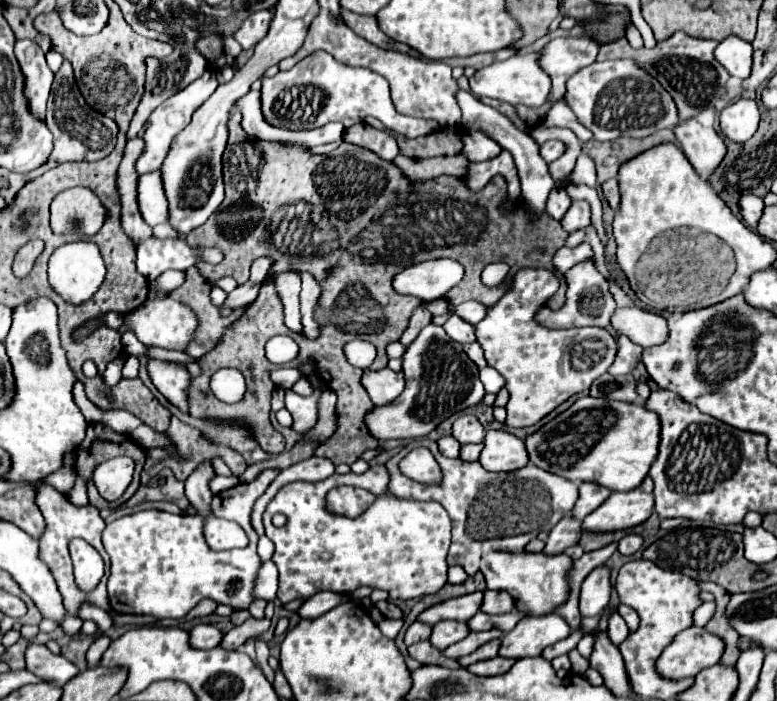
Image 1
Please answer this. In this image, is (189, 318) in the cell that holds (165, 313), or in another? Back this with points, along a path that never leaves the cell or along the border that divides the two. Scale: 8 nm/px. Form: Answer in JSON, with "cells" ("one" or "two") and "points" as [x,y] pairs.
{"cells":"one","points":[[178,311]]}

